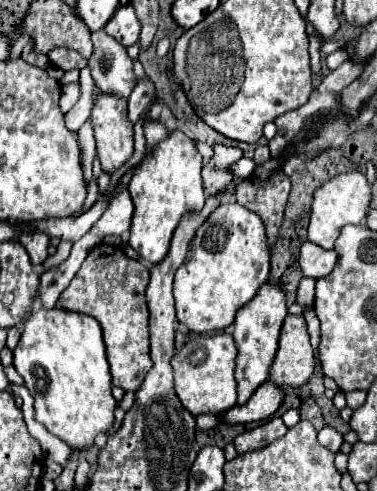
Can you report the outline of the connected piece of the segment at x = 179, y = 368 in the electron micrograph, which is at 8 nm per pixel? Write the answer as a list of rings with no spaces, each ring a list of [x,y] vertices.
[[[214,333],[206,337],[202,335],[194,341],[184,343],[184,347],[172,357],[170,363],[174,369],[174,391],[186,411],[196,417],[202,413],[222,413],[236,405],[236,355],[238,349],[232,335],[224,333]]]

